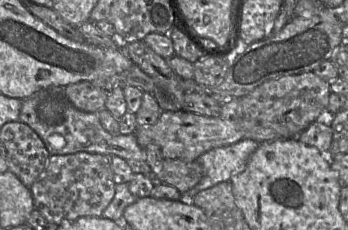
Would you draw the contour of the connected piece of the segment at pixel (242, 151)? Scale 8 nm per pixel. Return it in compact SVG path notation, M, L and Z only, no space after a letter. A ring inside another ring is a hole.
M242 140L229 146L212 149L201 155L196 161L203 167L203 178L194 188L183 193L179 201L192 204L193 198L199 192L218 183L231 181L232 177L246 169L249 158L259 145L260 143L254 140Z

